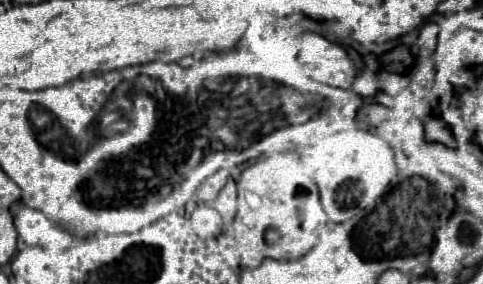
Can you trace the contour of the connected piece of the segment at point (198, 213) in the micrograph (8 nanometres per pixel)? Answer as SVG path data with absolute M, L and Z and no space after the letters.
M206 203L196 205L196 209L190 215L190 223L192 223L194 231L204 239L210 239L210 237L216 237L222 233L220 213L212 205L206 205Z

